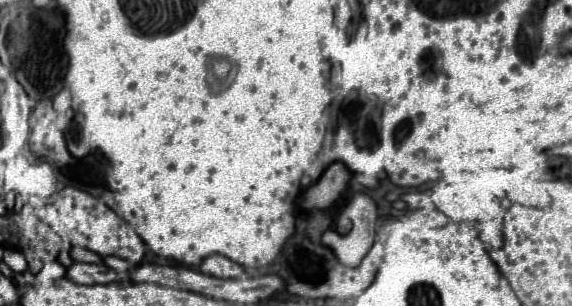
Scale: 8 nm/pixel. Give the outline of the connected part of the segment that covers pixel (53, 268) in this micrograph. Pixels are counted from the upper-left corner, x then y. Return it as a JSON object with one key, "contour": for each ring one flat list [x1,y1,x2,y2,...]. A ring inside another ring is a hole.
{"contour":[[57,261,52,263,44,262,40,270,40,281,56,281,65,277,67,269]]}

